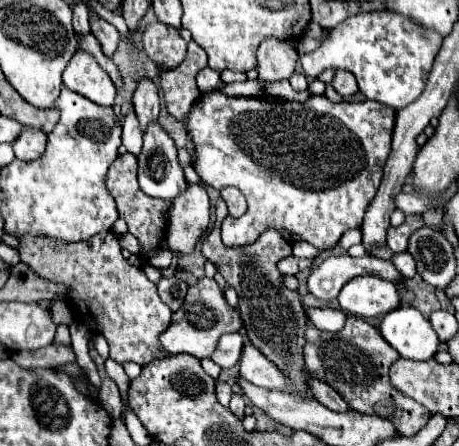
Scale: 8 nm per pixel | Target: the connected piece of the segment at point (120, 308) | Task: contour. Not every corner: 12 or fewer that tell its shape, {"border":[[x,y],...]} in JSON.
{"border":[[108,230],[20,236],[20,262],[64,284],[110,358],[168,356],[172,310]]}

